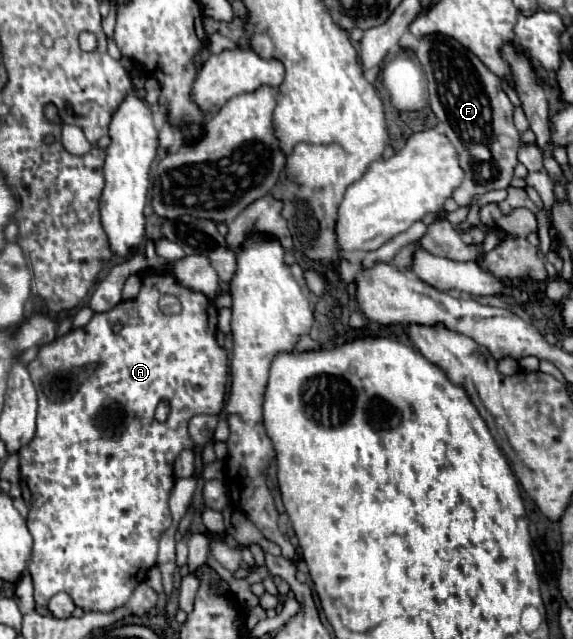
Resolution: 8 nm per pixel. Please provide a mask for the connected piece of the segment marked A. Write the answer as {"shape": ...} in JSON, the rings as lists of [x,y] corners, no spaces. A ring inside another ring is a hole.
{"shape":[[[146,268],[140,274],[142,280],[142,290],[138,294],[136,300],[130,302],[120,302],[118,306],[114,306],[108,312],[102,314],[94,314],[92,320],[80,328],[80,330],[70,330],[68,334],[64,334],[62,338],[56,338],[54,342],[50,342],[48,346],[44,346],[40,350],[40,354],[36,356],[36,360],[32,360],[28,364],[32,382],[38,390],[38,412],[36,420],[36,431],[33,440],[19,451],[20,458],[20,474],[22,474],[22,486],[26,492],[24,494],[24,502],[28,506],[28,530],[34,538],[34,546],[32,546],[32,558],[28,564],[28,570],[32,574],[32,582],[34,582],[34,600],[38,606],[46,606],[48,600],[58,594],[58,592],[66,592],[76,606],[82,606],[84,610],[114,610],[116,606],[126,604],[126,600],[130,598],[132,590],[146,580],[146,574],[152,566],[156,566],[156,554],[158,554],[158,540],[160,534],[164,530],[170,528],[172,524],[172,516],[168,510],[168,496],[170,490],[174,486],[174,474],[172,474],[172,464],[176,454],[180,454],[186,446],[194,448],[194,442],[188,434],[188,422],[192,416],[196,414],[220,414],[220,410],[224,408],[224,394],[226,394],[226,374],[228,374],[228,360],[226,360],[226,352],[218,346],[216,342],[216,322],[218,322],[218,310],[216,306],[198,292],[192,292],[184,286],[180,286],[172,274],[162,272],[162,270],[152,270]],[[164,294],[174,294],[180,298],[182,304],[182,312],[176,316],[166,316],[160,308],[158,308],[158,300]],[[114,322],[122,322],[122,330],[120,334],[112,332],[112,324]],[[166,400],[170,404],[170,414],[166,422],[156,422],[154,420],[154,410],[158,406],[158,402]]]}

